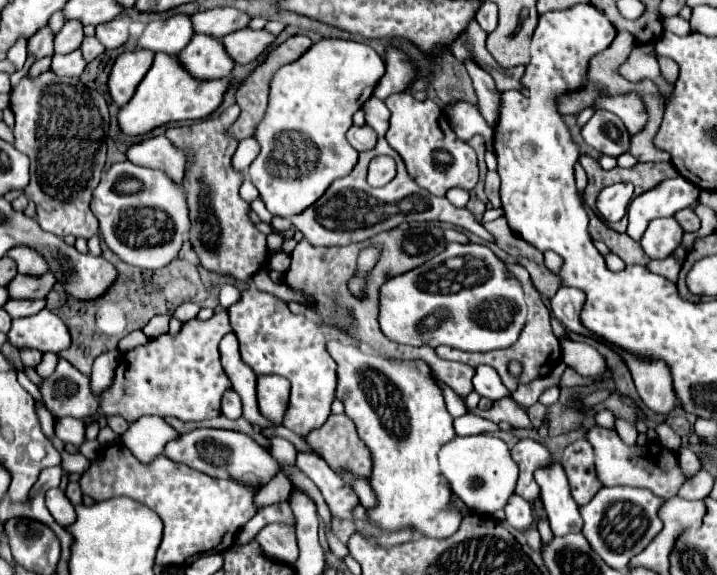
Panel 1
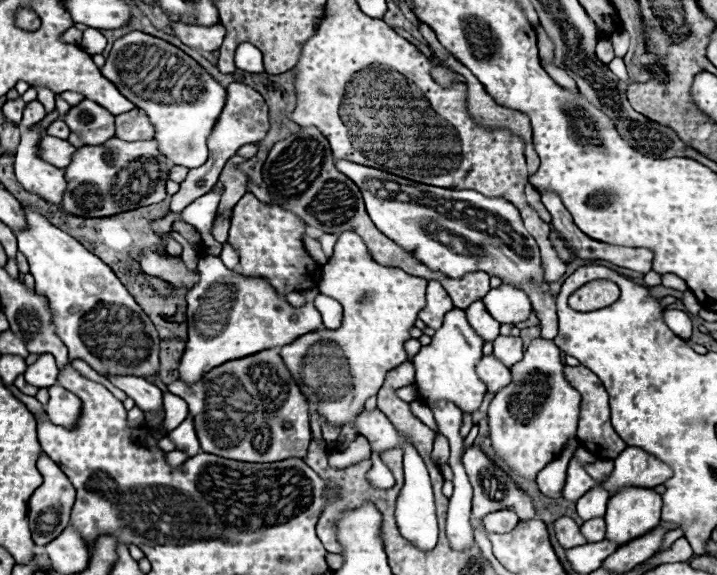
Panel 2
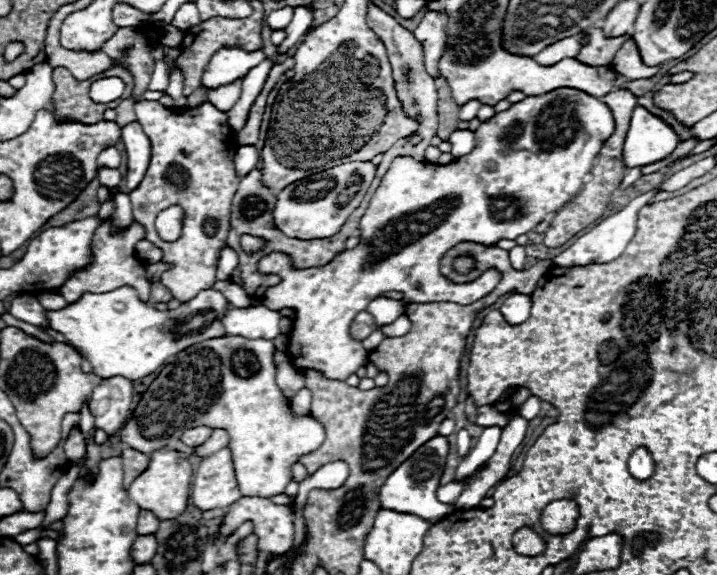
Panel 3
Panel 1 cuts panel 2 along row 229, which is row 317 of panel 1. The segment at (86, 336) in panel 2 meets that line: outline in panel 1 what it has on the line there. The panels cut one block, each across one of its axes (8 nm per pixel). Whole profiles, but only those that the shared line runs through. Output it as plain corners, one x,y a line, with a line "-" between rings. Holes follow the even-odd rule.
40,310
34,316
12,320
8,342
18,350
34,348
42,354
58,354
60,350
66,350
70,346
70,334
56,314
52,314
50,310

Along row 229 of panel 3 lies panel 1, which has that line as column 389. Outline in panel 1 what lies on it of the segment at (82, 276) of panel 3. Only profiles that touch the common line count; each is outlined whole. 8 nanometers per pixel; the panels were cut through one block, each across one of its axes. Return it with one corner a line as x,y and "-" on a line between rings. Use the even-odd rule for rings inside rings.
394,94
386,98
386,106
392,112
390,130
386,132
388,144
402,156
408,174
414,182
434,196
446,196
450,188
472,190
478,182
476,152
456,138
448,126
448,118
440,106
432,100
418,102
410,94

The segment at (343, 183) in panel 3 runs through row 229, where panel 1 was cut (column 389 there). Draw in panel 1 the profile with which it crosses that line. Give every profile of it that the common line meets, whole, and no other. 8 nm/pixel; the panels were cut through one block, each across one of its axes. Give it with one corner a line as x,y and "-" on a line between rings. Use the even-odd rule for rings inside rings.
448,244
446,250
424,262
424,266
418,266
408,274
398,274
396,278
388,278
388,282
380,286
378,302
378,324
382,334
396,344
408,346
436,348
440,344
446,344
468,352
508,348
518,340
518,334
526,320
526,304
520,282
508,278
506,264
482,244

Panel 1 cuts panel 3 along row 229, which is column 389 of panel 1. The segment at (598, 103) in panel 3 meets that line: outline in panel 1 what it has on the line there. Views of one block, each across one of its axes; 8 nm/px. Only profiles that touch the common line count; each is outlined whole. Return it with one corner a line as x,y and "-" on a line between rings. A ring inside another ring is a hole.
332,340
328,344
330,356
338,364
338,386
336,398
344,404
346,414
354,420
358,436
372,452
372,476
370,484
376,494
376,506
366,510
366,522
384,532
414,530
428,538
448,538
452,536
460,522
462,510
452,504
452,490
440,474
438,452
456,434
452,428
452,416
446,410
442,388
438,386
432,368
424,360
390,360
374,354
364,354
354,344
344,344

